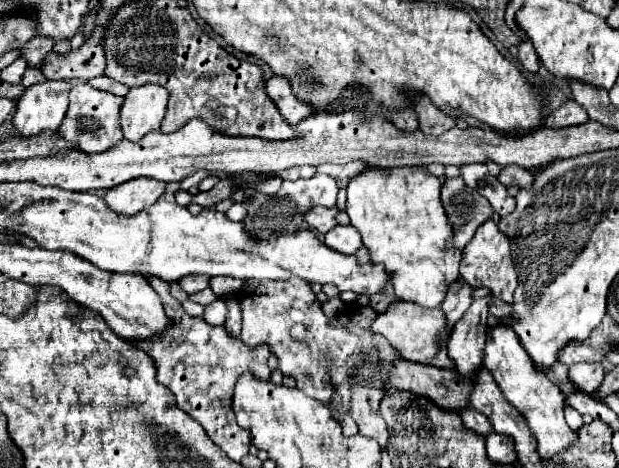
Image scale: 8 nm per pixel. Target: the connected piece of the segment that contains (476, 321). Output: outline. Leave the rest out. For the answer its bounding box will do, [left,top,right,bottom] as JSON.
[448,295,490,375]

